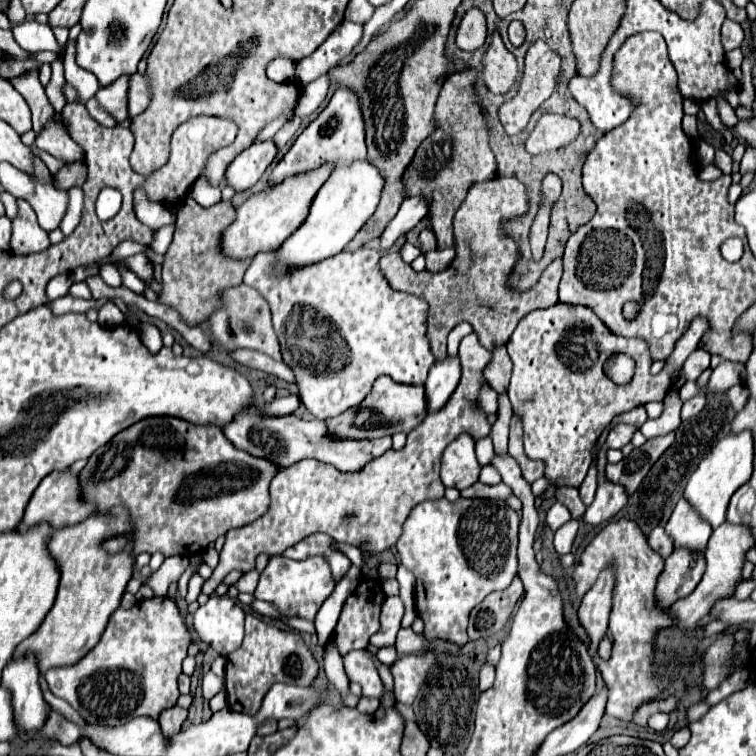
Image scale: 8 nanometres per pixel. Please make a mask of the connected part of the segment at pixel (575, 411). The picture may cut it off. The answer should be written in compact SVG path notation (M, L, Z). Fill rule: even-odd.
M555 303L547 309L535 309L527 313L517 329L513 331L509 343L507 343L507 353L513 361L513 377L509 383L509 399L513 403L513 411L521 417L523 423L523 443L525 443L525 453L529 459L543 459L545 461L545 477L579 487L581 481L587 475L587 469L591 465L591 449L595 447L597 439L601 433L611 425L613 417L625 411L631 411L637 405L645 405L649 401L663 401L671 387L671 377L683 367L683 361L699 347L701 337L709 331L709 321L705 317L695 317L689 325L689 329L679 337L675 343L675 349L671 357L665 361L665 367L657 373L651 375L649 365L649 349L641 339L623 339L615 333L611 333L603 321L595 315L595 311L587 309L585 305L569 305L569 303ZM615 353L627 353L635 361L635 375L629 383L617 385L613 383L605 373L603 373L603 363L615 355Z

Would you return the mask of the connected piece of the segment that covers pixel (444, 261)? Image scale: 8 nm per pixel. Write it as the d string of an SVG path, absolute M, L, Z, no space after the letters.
M435 249L435 251L429 251L429 253L425 253L425 269L433 273L442 271L451 265L453 255L455 255L453 249L443 249L443 251Z

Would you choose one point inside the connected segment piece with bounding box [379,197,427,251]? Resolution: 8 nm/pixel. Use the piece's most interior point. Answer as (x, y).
(412, 210)

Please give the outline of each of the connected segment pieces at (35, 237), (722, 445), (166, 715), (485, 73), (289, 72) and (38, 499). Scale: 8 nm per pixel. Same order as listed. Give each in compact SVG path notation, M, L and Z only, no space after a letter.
M17 199L17 217L13 219L13 235L11 235L11 251L15 253L35 253L47 249L49 237L37 223L35 211L27 205L25 199Z
M743 431L739 435L727 435L697 465L697 469L693 471L693 475L687 481L683 497L713 529L717 529L721 523L725 523L729 497L735 493L735 489L739 489L739 485L743 485L751 477L751 471L753 471L753 437L751 437L751 433Z
M171 707L171 709L165 709L161 715L159 715L159 725L161 725L161 731L165 737L171 737L175 733L181 731L181 725L187 717L187 709L181 709L181 707Z
M493 31L491 43L487 45L487 49L481 57L481 77L483 77L483 81L491 93L507 93L511 89L515 77L517 77L517 61L513 57L513 53L505 47L499 31Z
M277 57L269 63L266 69L267 76L278 83L294 79L294 62L286 57Z
M69 471L49 473L39 483L39 487L33 493L33 497L29 499L29 503L25 507L25 515L21 519L21 527L29 529L29 527L35 527L39 523L49 523L51 529L61 529L61 527L67 527L67 525L77 525L83 519L87 519L91 515L93 507L85 505L83 501L79 501L79 485L77 485L75 477L77 475L73 475Z

